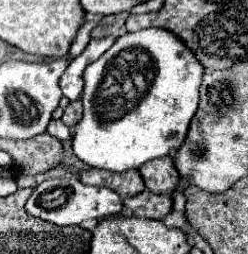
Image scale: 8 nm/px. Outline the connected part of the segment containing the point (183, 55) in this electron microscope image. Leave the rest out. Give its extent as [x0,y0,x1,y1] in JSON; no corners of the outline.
[72,29,204,173]

